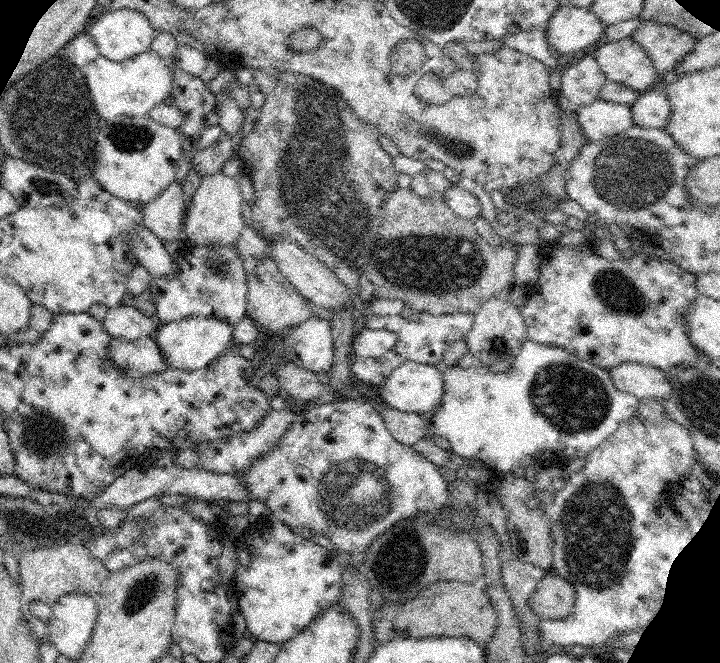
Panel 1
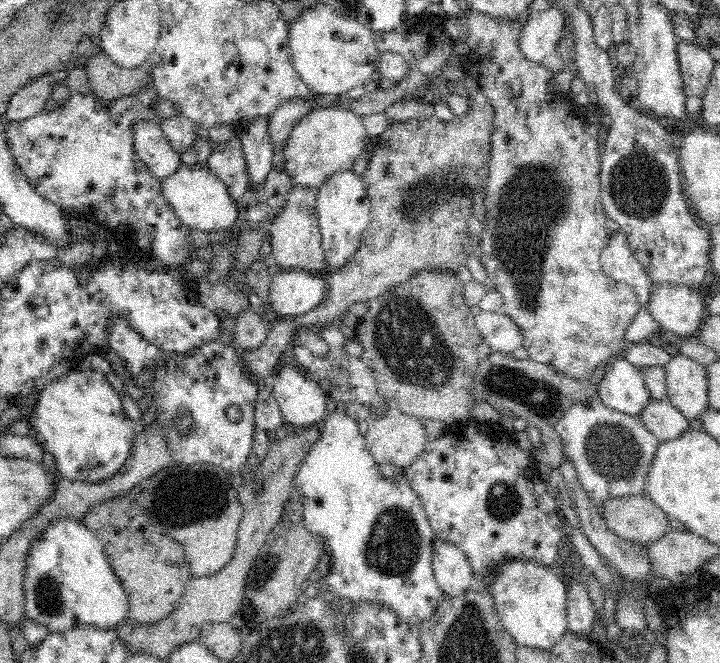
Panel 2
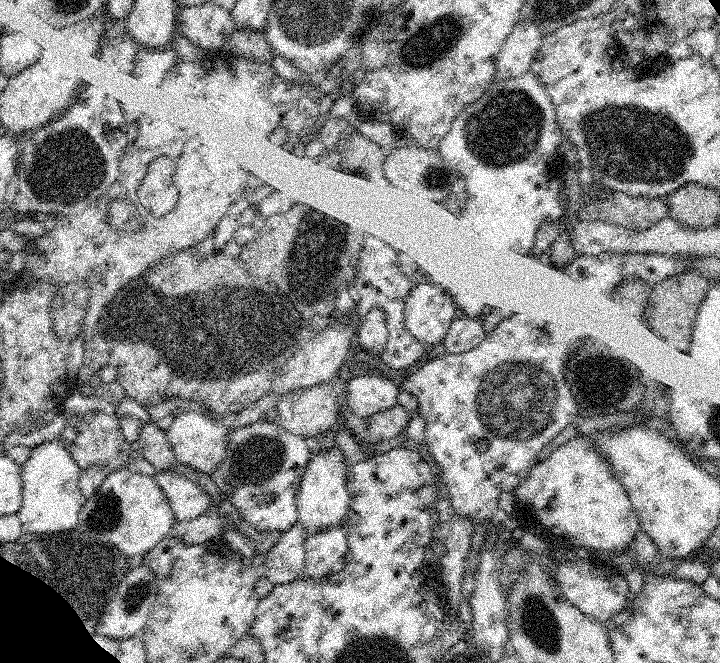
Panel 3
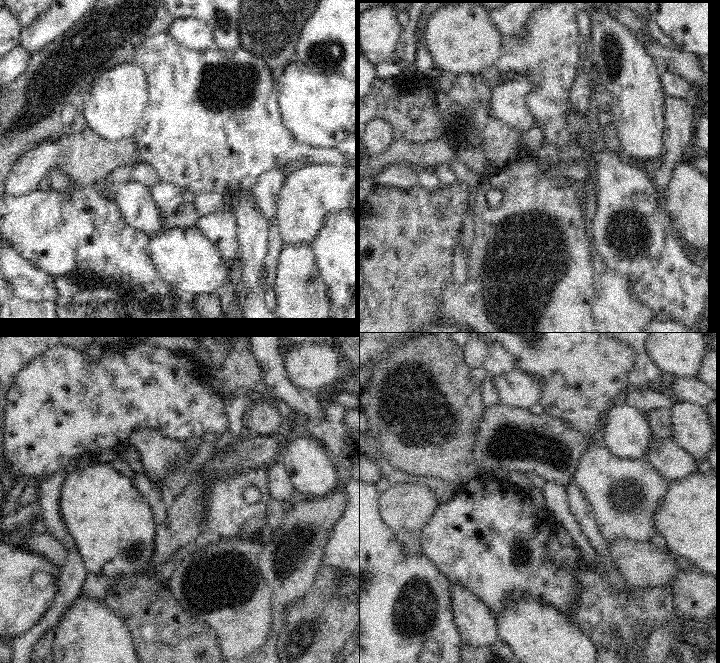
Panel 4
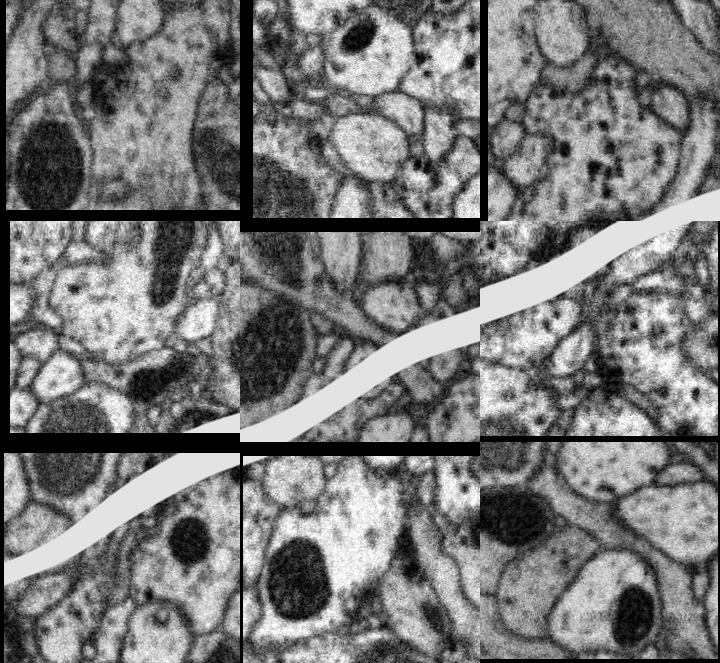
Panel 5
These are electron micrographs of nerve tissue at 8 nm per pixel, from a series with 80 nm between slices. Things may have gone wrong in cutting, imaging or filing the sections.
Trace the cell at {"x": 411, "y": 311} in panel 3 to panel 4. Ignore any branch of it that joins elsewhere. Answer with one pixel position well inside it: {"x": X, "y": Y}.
{"x": 315, "y": 474}

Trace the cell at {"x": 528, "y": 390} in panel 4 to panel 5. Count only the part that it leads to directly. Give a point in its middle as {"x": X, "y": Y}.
{"x": 197, "y": 321}

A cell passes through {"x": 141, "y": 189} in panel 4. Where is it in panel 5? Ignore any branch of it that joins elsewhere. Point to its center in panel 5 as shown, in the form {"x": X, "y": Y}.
{"x": 527, "y": 166}

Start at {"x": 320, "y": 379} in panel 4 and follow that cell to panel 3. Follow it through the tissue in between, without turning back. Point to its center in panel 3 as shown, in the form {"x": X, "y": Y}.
{"x": 367, "y": 394}

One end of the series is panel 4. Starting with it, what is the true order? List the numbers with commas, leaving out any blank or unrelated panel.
4, 2, 5, 1, 3

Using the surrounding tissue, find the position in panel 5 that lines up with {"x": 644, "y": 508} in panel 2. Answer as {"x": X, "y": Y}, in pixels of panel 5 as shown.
{"x": 39, "y": 518}

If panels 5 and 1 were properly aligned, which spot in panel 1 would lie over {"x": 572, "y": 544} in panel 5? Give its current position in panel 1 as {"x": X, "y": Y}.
{"x": 390, "y": 616}

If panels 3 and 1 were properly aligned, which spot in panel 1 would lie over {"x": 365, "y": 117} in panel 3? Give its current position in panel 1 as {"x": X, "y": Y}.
{"x": 539, "y": 257}

